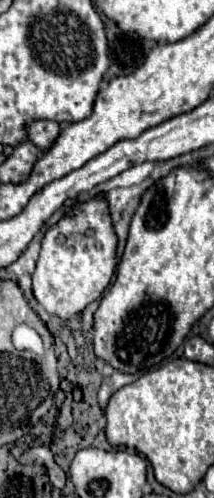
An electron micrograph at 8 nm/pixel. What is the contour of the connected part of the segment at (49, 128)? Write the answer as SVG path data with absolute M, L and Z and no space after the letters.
M34 120L26 124L26 132L28 138L40 148L40 150L48 150L52 146L52 142L58 136L58 122L50 122L50 120Z

